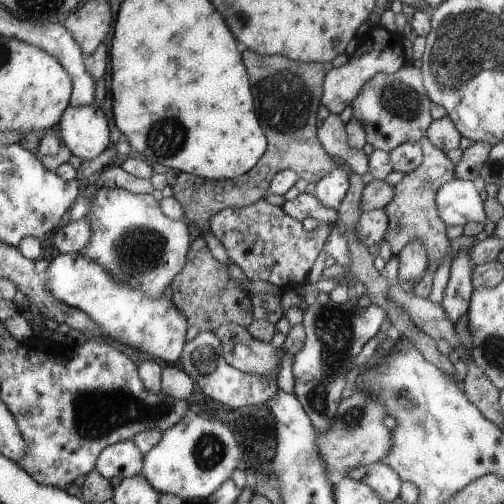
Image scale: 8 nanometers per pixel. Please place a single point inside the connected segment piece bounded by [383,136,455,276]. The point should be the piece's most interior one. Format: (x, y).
(413, 214)

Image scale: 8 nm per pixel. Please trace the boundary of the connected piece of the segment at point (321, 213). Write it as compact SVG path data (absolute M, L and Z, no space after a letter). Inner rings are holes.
M311 191L298 195L292 201L286 200L282 207L292 218L297 218L300 222L310 216L316 218L317 222L328 222L334 225L339 216L337 211L324 206Z

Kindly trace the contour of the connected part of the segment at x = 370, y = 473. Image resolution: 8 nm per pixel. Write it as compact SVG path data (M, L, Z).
M383 462L360 466L359 469L346 474L346 477L348 476L372 488L382 498L383 503L393 502L400 497L402 479L391 466L386 466Z

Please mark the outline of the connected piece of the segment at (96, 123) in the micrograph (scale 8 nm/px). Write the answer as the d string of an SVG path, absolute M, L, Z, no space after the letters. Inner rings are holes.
M94 104L68 106L58 124L60 140L82 160L94 160L110 144L110 126L101 108Z

